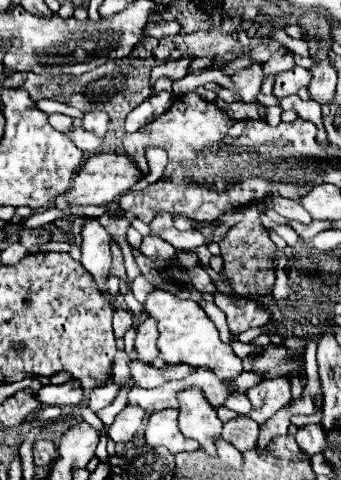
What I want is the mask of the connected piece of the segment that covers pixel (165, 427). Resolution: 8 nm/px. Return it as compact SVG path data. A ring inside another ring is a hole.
M163 409L157 411L149 417L147 429L145 429L145 439L153 447L167 447L171 453L181 453L181 451L195 451L199 449L199 443L187 439L179 427L177 427L177 409Z

